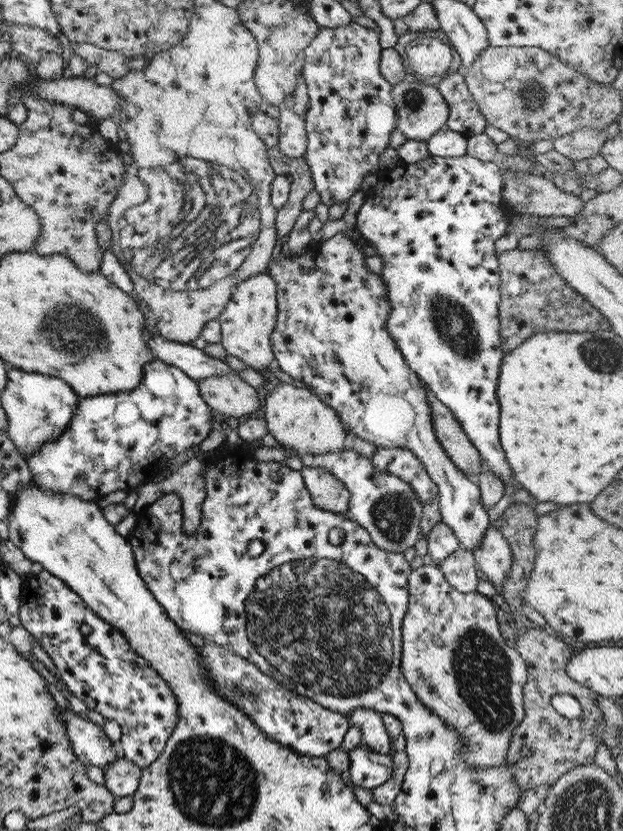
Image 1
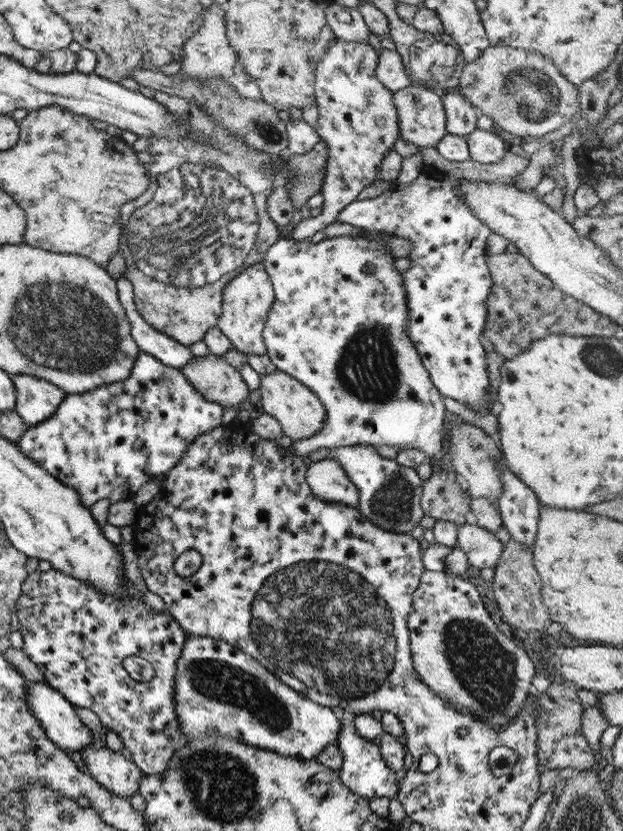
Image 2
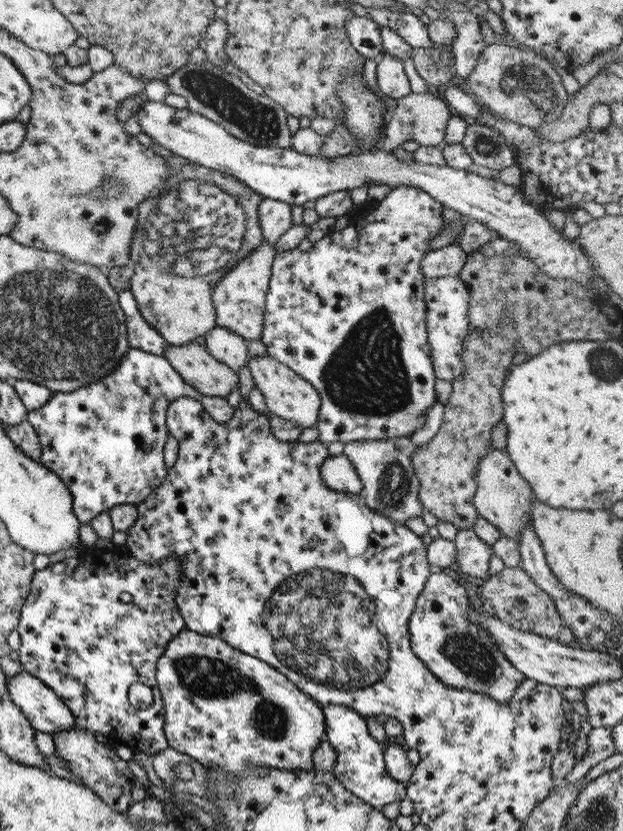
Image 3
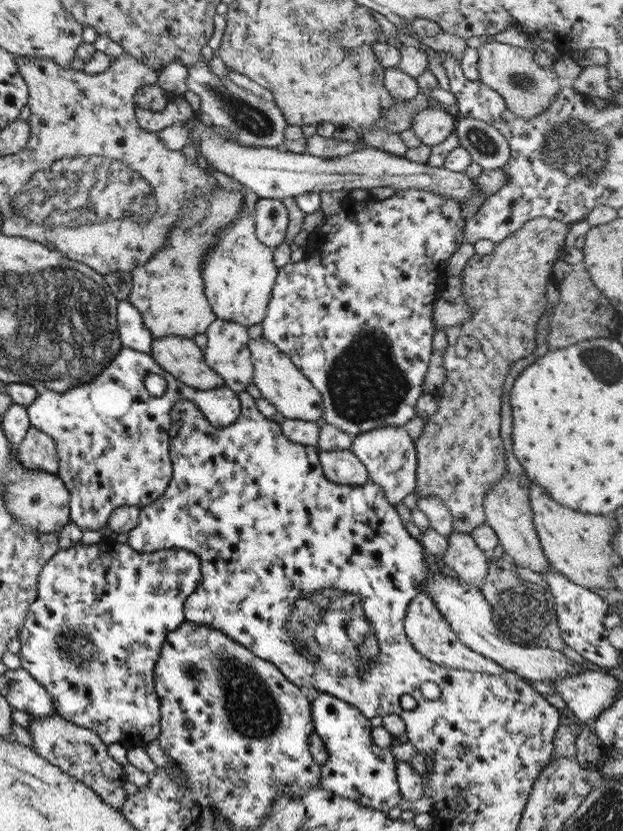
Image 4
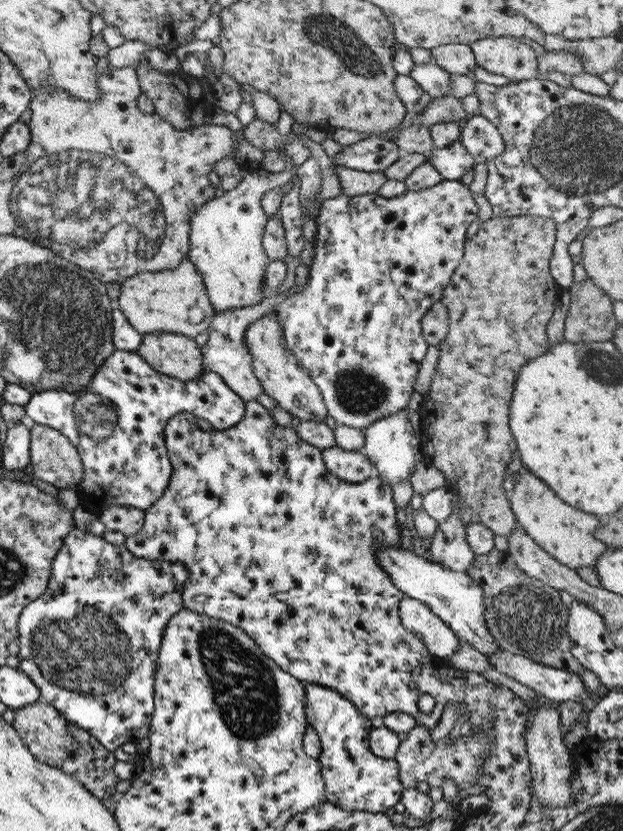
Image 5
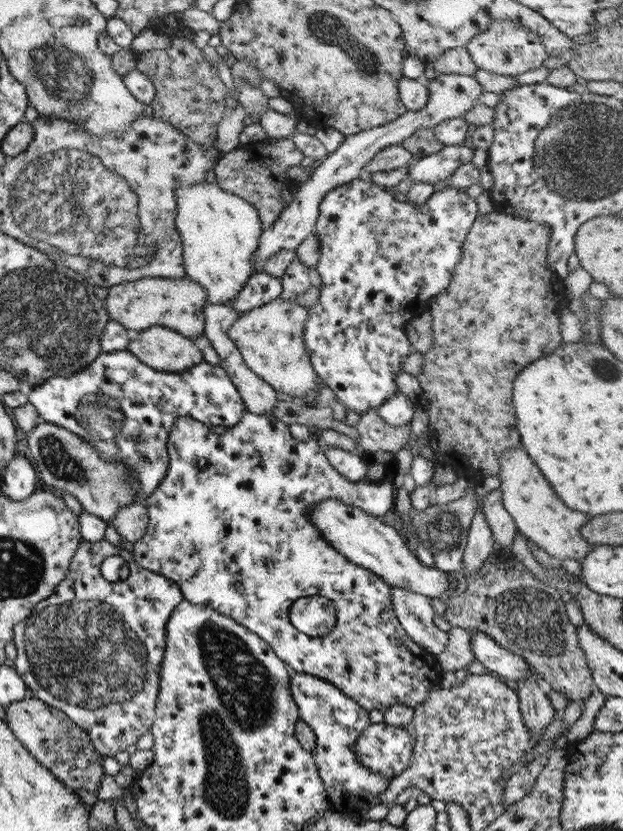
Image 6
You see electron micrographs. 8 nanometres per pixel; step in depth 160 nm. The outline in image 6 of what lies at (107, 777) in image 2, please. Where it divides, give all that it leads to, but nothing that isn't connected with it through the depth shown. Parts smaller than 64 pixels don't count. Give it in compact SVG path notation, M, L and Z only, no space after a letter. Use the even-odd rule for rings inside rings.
M30 696L19 702L11 702L4 710L4 723L13 736L61 784L71 789L85 788L89 792L96 792L101 777L105 775L100 763L103 756L94 751L84 730L73 724L61 711L46 706L41 700Z

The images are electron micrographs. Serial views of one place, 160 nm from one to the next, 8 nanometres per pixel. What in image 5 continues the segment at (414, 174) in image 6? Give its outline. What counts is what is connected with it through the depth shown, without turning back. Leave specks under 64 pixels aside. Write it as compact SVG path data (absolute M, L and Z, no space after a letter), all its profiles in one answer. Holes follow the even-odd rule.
M458 140L447 147L433 149L426 154L426 160L442 176L442 180L457 181L467 169L474 166L471 154Z

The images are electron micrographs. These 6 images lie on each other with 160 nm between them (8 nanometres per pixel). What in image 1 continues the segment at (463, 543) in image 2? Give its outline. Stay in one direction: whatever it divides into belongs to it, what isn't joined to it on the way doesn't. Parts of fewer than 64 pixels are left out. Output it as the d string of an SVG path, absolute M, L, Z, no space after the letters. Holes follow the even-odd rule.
M487 527L478 545L470 550L476 569L487 582L499 590L511 568L511 553L503 535L493 527Z

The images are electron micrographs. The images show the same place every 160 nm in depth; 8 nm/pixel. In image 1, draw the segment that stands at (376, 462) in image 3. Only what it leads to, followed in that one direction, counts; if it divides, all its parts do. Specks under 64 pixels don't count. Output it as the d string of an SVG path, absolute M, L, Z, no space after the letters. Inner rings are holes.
M341 449L325 454L301 455L301 464L303 467L319 467L328 470L337 478L350 494L348 509L342 513L342 516L361 525L379 548L389 552L403 552L406 548L413 547L420 531L419 521L423 506L415 491L406 482L392 474L377 470L367 457L357 454L353 449Z

